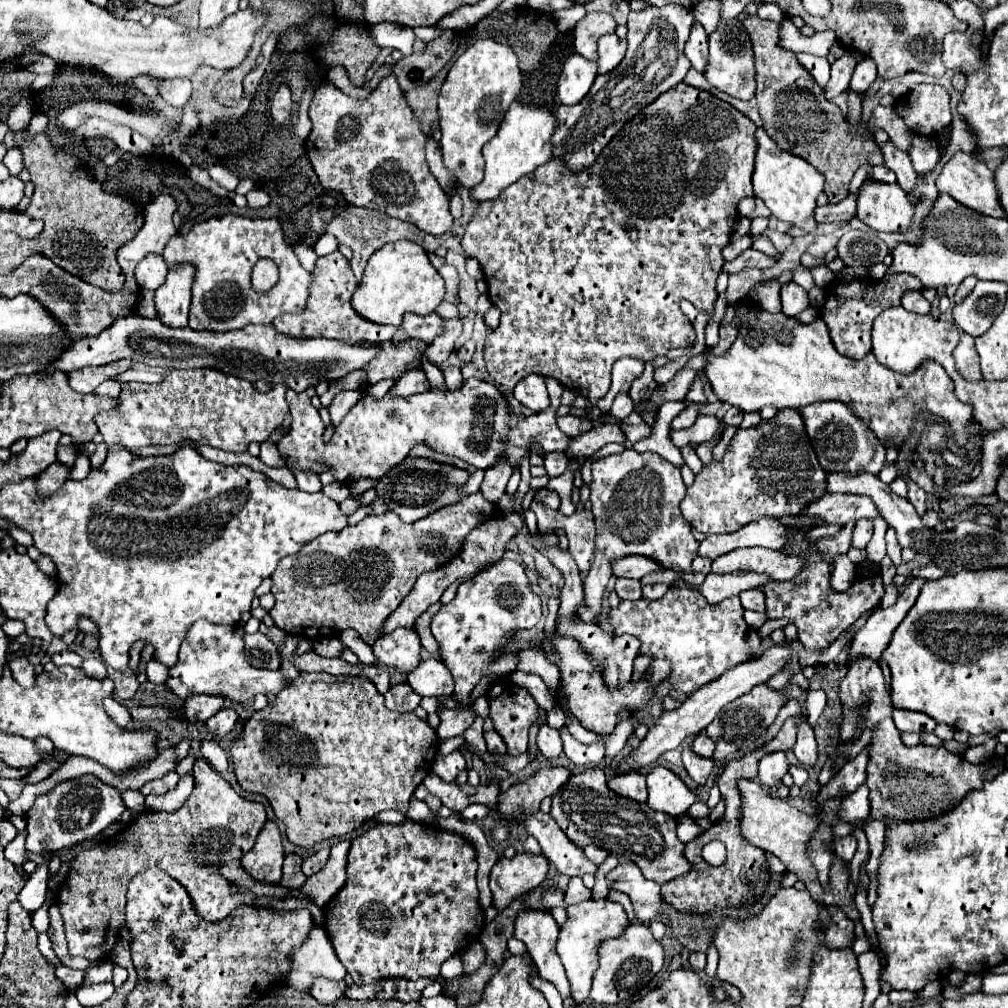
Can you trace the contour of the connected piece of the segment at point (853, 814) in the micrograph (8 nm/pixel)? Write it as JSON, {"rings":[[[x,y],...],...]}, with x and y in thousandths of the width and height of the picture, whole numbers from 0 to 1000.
{"rings":[[[854,780],[848,788],[840,790],[840,794],[834,796],[832,810],[838,815],[848,815],[848,813],[860,813],[862,812],[862,786],[860,786],[860,780]]]}

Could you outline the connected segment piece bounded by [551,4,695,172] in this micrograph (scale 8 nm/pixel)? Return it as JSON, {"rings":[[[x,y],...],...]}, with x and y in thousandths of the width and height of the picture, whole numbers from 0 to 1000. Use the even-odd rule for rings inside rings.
{"rings":[[[670,4],[658,8],[644,6],[636,12],[626,10],[622,22],[622,56],[630,58],[620,58],[618,63],[614,63],[614,67],[610,67],[608,71],[592,75],[590,83],[586,85],[586,91],[582,91],[582,95],[574,103],[555,103],[551,107],[553,127],[547,135],[549,157],[557,157],[566,171],[586,167],[596,149],[604,143],[604,139],[616,129],[622,119],[626,119],[634,109],[638,109],[638,105],[646,103],[654,93],[674,83],[686,67],[686,62],[682,60],[678,48],[682,44],[688,22],[688,12]],[[654,73],[660,73],[656,81],[652,81]]]}

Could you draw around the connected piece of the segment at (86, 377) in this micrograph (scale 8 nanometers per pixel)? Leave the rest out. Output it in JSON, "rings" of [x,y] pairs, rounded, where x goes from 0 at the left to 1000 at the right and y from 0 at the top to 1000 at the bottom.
{"rings":[[[116,357],[114,361],[106,361],[102,365],[82,365],[82,369],[68,371],[68,383],[80,391],[92,391],[94,385],[104,377],[114,377],[126,365],[130,365],[132,357]]]}

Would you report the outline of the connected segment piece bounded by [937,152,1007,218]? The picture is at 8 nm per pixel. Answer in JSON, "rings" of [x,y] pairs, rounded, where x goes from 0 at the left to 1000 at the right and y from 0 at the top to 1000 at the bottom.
{"rings":[[[949,151],[936,167],[934,175],[930,177],[930,187],[936,192],[941,192],[943,196],[947,196],[951,202],[973,210],[977,214],[985,214],[985,216],[999,216],[997,208],[993,206],[991,200],[991,192],[987,187],[987,173],[977,165],[977,161],[969,161],[963,153],[957,151]]]}

